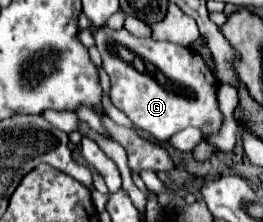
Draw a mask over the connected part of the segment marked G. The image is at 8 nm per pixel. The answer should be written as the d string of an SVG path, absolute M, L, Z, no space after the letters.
M94 26L90 32L102 56L102 68L110 76L112 104L154 142L166 144L176 132L188 126L202 128L204 138L220 128L222 114L216 100L218 80L198 52L168 40L138 38L126 28L112 30L108 26Z

